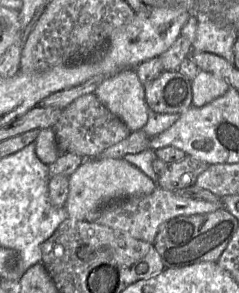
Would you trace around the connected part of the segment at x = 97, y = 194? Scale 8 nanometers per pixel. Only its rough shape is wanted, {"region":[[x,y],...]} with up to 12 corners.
{"region":[[85,158],[65,209],[95,222],[106,203],[155,182],[124,159]]}

